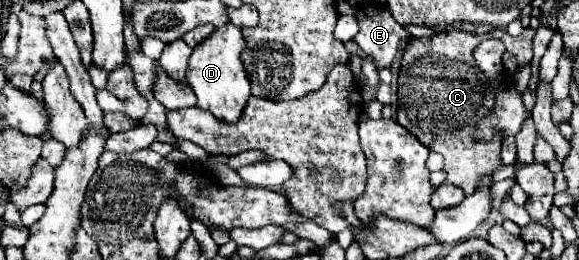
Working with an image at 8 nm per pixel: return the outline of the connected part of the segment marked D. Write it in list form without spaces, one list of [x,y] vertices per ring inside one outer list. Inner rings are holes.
[[[227,23],[215,27],[215,31],[193,49],[193,55],[189,59],[191,67],[189,67],[187,83],[197,95],[197,107],[211,111],[221,121],[229,121],[229,123],[237,121],[237,117],[241,117],[247,99],[251,97],[249,77],[241,61],[243,51],[245,51],[245,39],[241,31],[235,25]]]

